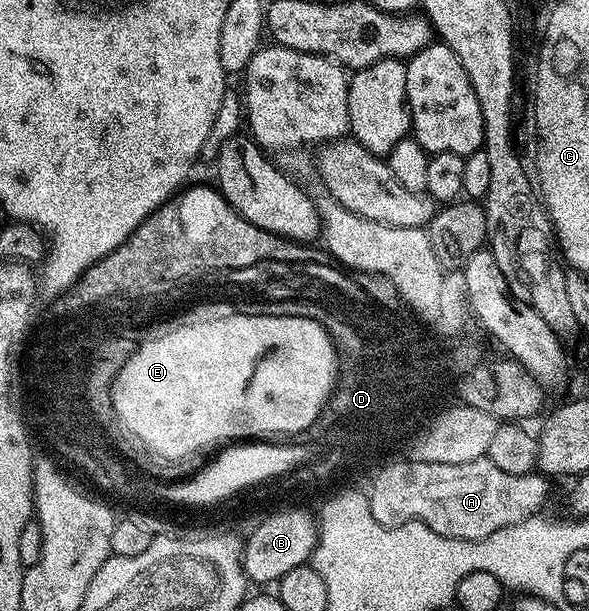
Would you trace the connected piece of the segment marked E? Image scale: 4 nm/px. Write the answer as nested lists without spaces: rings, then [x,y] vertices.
[[[234,311],[234,313],[225,314],[224,317],[210,317],[203,320],[195,319],[190,323],[179,323],[176,329],[160,332],[157,339],[153,339],[145,347],[141,347],[141,352],[138,355],[133,355],[133,360],[130,363],[125,363],[123,377],[118,377],[117,392],[115,393],[115,402],[119,413],[123,413],[123,421],[127,421],[127,425],[135,425],[135,429],[140,429],[143,432],[143,437],[147,437],[147,441],[151,441],[151,445],[160,446],[161,451],[187,451],[191,455],[195,452],[195,445],[199,445],[199,442],[206,445],[207,441],[216,441],[216,439],[223,441],[228,437],[235,437],[231,439],[246,437],[263,439],[268,436],[266,433],[299,433],[302,429],[310,430],[322,415],[337,382],[336,347],[327,333],[327,329],[313,318],[278,316],[274,313]]]

